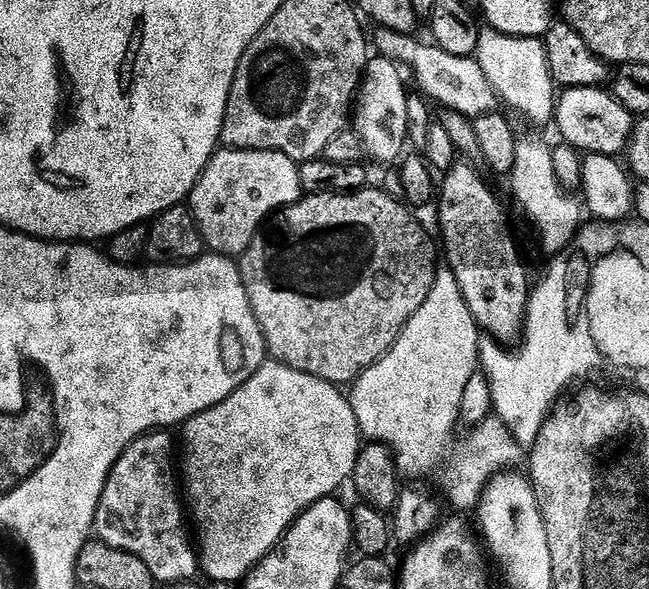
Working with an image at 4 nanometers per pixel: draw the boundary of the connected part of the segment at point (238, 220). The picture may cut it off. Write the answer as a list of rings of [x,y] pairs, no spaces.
[[[224,148],[212,157],[192,188],[190,207],[205,245],[213,253],[239,258],[269,217],[290,207],[301,196],[297,161],[286,158],[286,154]]]

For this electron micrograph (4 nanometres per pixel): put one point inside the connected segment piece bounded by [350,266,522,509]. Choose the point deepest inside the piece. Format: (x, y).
(409, 401)

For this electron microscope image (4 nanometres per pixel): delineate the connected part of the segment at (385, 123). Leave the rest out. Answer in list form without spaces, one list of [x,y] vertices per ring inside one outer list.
[[[375,55],[369,59],[354,106],[352,124],[364,144],[367,155],[382,162],[399,161],[408,142],[409,91],[402,78],[403,71],[395,61]]]

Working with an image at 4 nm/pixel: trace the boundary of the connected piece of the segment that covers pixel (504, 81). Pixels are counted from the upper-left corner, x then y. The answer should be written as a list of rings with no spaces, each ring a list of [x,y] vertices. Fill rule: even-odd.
[[[488,26],[480,33],[474,58],[482,66],[490,86],[505,109],[513,108],[532,124],[553,123],[558,103],[558,86],[552,81],[543,39],[535,36],[507,36]]]

